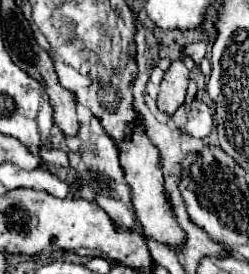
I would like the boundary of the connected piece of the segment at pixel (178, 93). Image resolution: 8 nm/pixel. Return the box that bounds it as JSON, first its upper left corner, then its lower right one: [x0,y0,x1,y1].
[158,61,188,115]

